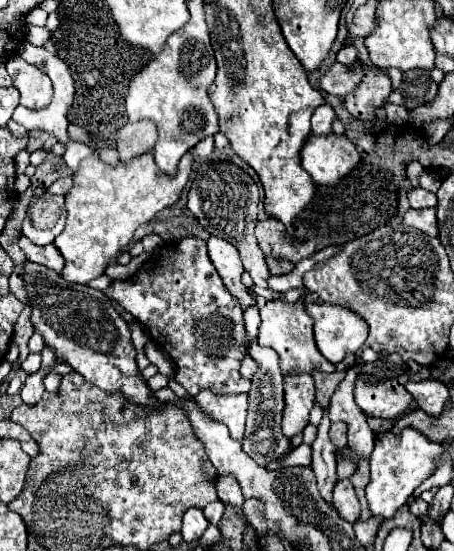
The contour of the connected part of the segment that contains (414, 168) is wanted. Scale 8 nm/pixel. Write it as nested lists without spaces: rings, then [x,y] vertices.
[[[410,161],[408,167],[406,167],[406,175],[408,175],[408,181],[412,187],[418,187],[418,177],[420,173],[424,171],[424,167],[418,163],[418,161]]]

